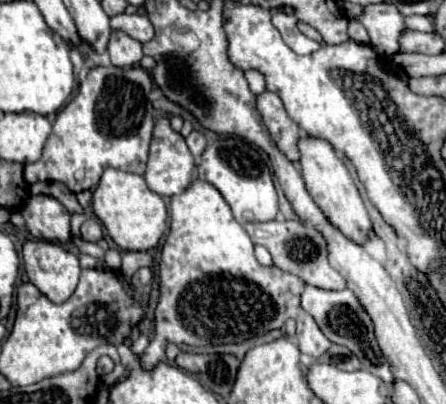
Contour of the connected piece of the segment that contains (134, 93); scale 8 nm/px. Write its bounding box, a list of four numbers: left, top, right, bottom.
[25,66,153,192]

